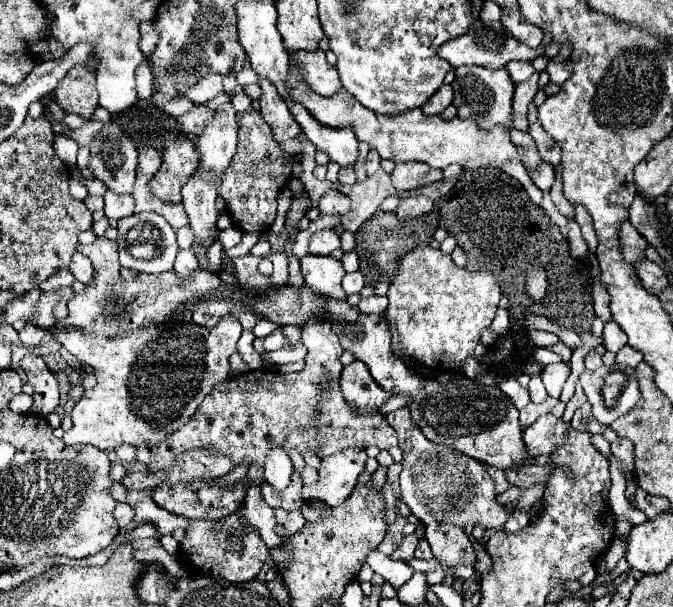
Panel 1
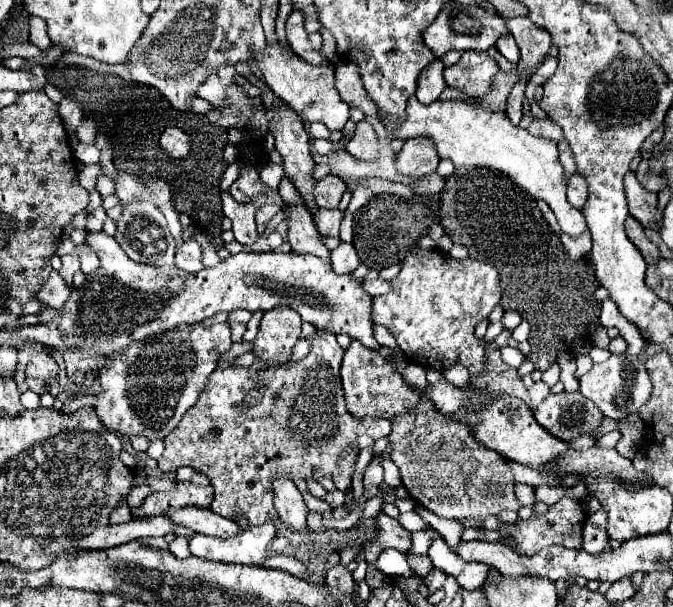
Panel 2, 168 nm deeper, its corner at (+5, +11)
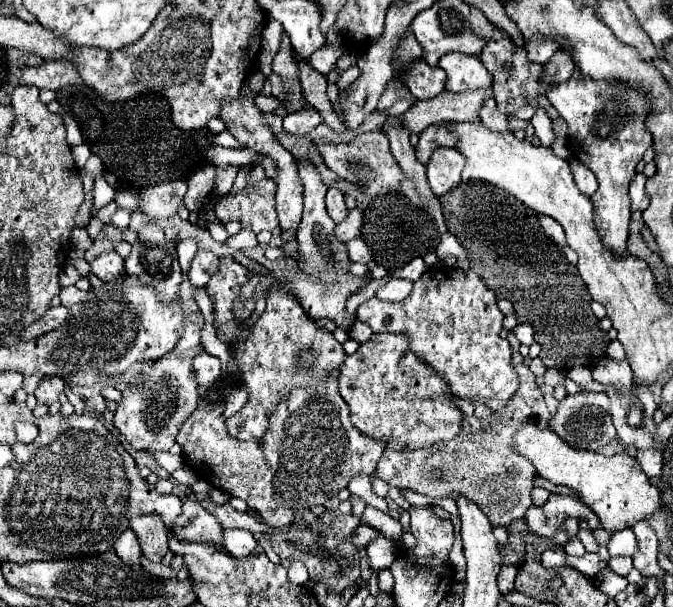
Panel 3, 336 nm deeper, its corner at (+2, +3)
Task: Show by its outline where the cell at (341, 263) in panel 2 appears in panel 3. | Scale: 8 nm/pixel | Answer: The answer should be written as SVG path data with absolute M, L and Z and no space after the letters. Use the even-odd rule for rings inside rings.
M363 239L347 241L345 247L347 247L347 253L349 253L349 259L351 259L351 261L359 261L359 263L369 263L369 261L371 261L369 247L365 245Z

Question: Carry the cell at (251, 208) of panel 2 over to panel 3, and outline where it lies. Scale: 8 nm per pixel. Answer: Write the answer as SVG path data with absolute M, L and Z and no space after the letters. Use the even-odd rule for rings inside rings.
M243 227L237 235L229 237L227 245L229 245L231 249L235 249L235 251L237 251L237 249L251 249L251 247L257 245L257 237L255 237L255 233L253 233L249 227Z

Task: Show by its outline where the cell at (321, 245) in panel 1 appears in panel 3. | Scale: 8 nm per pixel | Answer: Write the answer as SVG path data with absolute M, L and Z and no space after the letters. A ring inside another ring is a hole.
M359 209L349 211L349 215L335 227L335 237L341 243L355 239L359 235L359 231L361 231L361 221L363 221L363 213Z

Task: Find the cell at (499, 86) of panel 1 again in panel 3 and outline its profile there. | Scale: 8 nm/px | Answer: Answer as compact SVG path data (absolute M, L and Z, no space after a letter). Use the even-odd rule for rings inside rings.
M449 53L439 61L439 67L447 73L447 89L453 93L463 93L491 85L493 77L485 65L475 55Z

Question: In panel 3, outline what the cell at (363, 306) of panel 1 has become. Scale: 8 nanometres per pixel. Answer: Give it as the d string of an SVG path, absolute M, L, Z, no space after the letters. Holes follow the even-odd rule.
M389 279L385 285L381 285L377 291L375 291L375 297L377 299L383 299L383 301L403 301L413 289L413 283L411 281L405 281L405 279Z

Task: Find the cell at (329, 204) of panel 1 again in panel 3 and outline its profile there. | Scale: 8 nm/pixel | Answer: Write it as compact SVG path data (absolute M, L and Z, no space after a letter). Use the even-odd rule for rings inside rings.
M329 187L327 191L327 213L335 223L341 223L347 215L347 207L345 207L345 197L339 189Z

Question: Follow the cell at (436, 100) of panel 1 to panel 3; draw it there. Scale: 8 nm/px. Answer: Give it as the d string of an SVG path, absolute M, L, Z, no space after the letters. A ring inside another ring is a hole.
M423 59L405 71L405 85L415 99L433 99L445 89L445 71L429 67Z

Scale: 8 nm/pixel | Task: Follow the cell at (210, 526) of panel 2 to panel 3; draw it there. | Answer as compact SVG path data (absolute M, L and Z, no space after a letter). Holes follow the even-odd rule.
M225 529L225 533L223 533L223 545L225 545L225 549L233 557L243 559L243 557L249 557L255 551L257 541L245 529Z

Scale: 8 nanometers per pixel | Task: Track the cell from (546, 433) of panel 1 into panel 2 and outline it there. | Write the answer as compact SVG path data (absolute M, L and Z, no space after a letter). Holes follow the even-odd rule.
M580 391L548 395L534 409L534 417L544 429L562 441L572 441L580 435L592 435L604 421L602 411L596 409L590 399L582 397Z

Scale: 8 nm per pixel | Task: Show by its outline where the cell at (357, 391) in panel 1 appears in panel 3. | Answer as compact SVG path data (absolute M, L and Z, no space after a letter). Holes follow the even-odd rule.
M381 333L381 335L373 335L365 343L361 343L357 353L349 355L345 359L345 363L341 365L339 393L351 409L351 423L361 433L375 437L375 439L381 439L393 449L403 449L409 445L427 447L427 445L437 443L437 441L453 439L459 433L463 413L451 401L449 387L445 385L445 381L441 381L441 377L437 377L437 373L433 373L433 369L429 369L425 363L421 363L409 351L409 343L407 343L405 335Z

